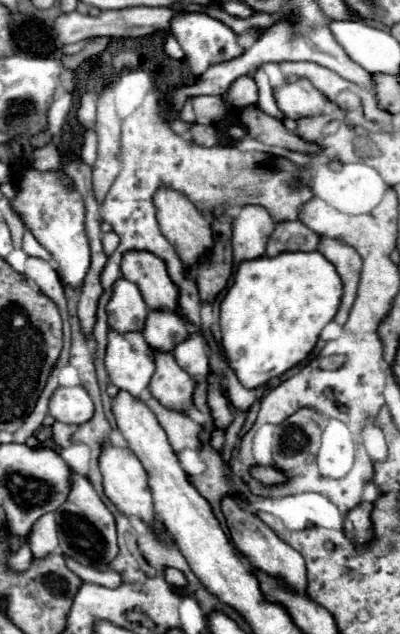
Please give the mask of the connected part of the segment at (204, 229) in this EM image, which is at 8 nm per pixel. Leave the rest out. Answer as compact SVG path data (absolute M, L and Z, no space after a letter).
M160 186L154 194L154 206L156 206L156 218L160 224L162 234L168 238L168 242L172 242L172 246L176 248L180 260L186 266L196 266L200 262L200 258L204 256L204 250L208 250L208 246L212 246L212 228L210 228L210 218L206 218L190 200L186 194L176 192L172 188Z

